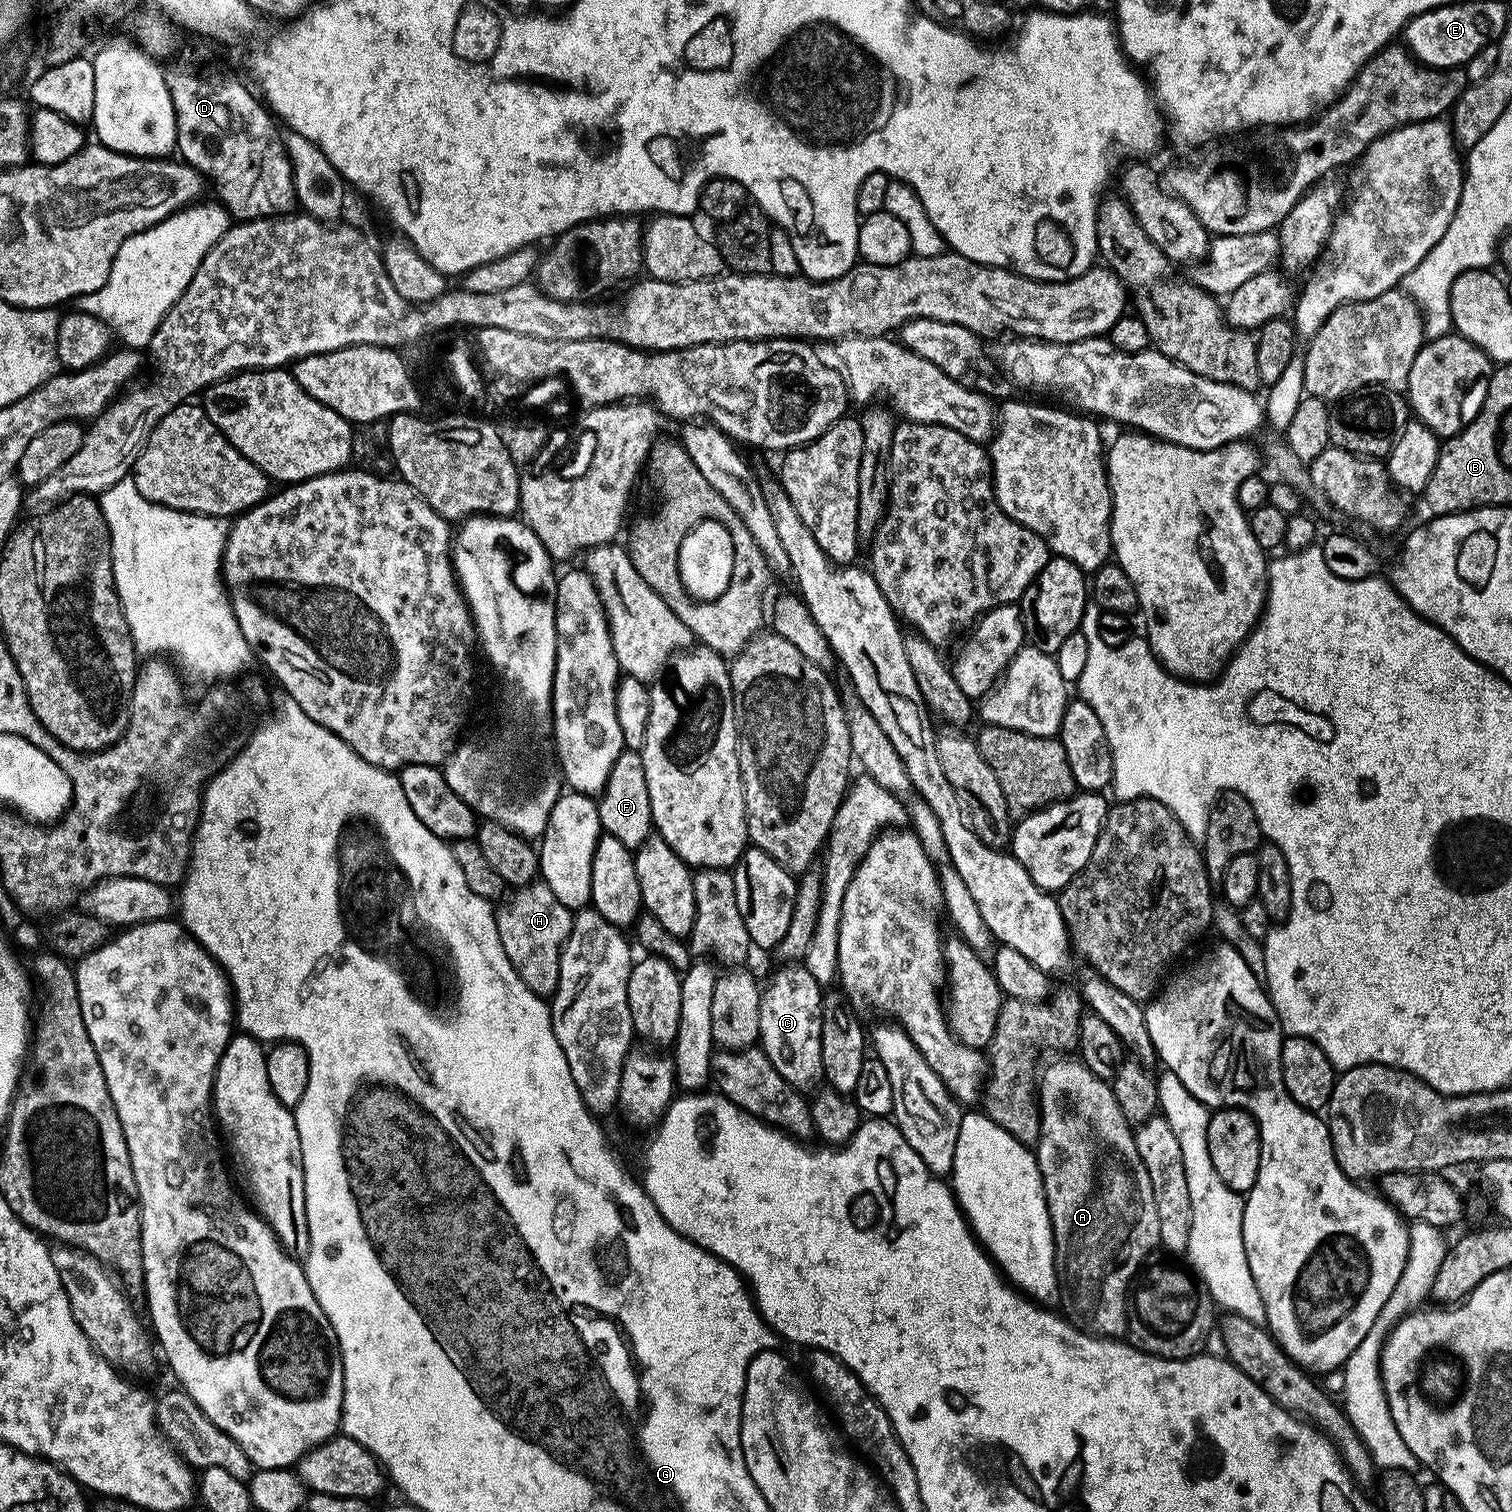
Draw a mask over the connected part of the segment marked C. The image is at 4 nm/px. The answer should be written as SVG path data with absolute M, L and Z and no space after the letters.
M788 962L772 976L772 981L762 988L760 998L760 1039L759 1047L769 1056L774 1069L790 1084L799 1090L815 1089L821 1083L824 1067L822 1066L822 1006L824 992L822 985L814 982L814 974L804 968L803 963Z

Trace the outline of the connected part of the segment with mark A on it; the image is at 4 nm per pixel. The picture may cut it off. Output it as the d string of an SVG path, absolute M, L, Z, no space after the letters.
M1079 1059L1052 1060L1044 1069L1038 1072L1038 1107L1040 1110L1040 1135L1034 1145L1036 1161L1042 1174L1046 1206L1050 1214L1050 1222L1054 1230L1054 1246L1056 1247L1056 1277L1060 1294L1058 1304L1061 1304L1063 1315L1081 1332L1092 1336L1105 1338L1120 1338L1128 1330L1128 1305L1130 1303L1130 1285L1140 1270L1140 1265L1148 1259L1150 1253L1159 1245L1158 1209L1154 1206L1154 1190L1150 1187L1150 1174L1146 1174L1146 1166L1142 1166L1142 1158L1138 1158L1138 1146L1134 1128L1126 1122L1122 1110L1112 1093L1111 1083L1099 1080Z

